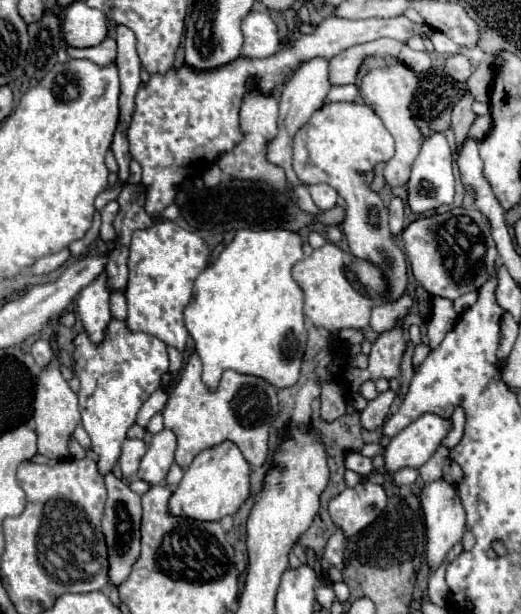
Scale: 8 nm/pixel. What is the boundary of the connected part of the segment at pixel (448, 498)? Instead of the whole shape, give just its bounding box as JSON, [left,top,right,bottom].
[420,480,464,572]

